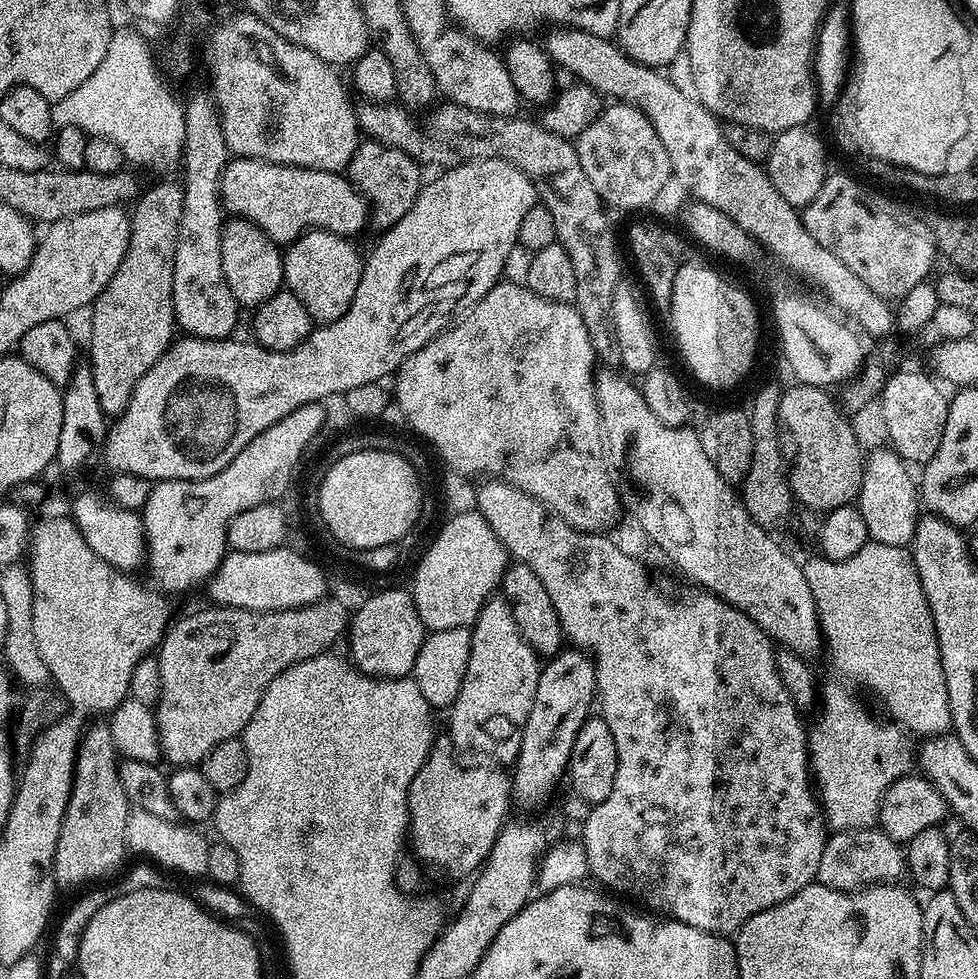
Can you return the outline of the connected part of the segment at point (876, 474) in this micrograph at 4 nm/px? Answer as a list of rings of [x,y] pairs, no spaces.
[[[891,447],[876,448],[867,453],[858,507],[866,522],[868,539],[873,544],[908,548],[922,515],[918,484],[911,476],[909,465]]]

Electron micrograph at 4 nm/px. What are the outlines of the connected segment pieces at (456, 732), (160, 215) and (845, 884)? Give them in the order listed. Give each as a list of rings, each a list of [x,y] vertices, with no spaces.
[[[493,595],[485,602],[471,629],[470,662],[466,662],[466,678],[462,678],[462,690],[458,690],[458,698],[454,698],[452,707],[446,712],[448,716],[446,736],[451,740],[453,749],[461,753],[481,752],[482,755],[492,759],[489,761],[500,766],[508,766],[520,753],[526,718],[530,718],[530,706],[534,706],[534,694],[538,690],[542,660],[522,638],[518,622],[514,622],[512,605],[503,595]]]
[[[164,178],[161,184],[153,188],[145,187],[138,199],[131,205],[130,242],[126,246],[126,254],[114,270],[114,278],[106,282],[102,294],[90,305],[92,312],[92,329],[88,332],[88,356],[94,374],[94,386],[98,390],[98,402],[102,402],[105,416],[115,418],[126,410],[132,397],[134,386],[162,358],[166,349],[174,343],[172,328],[177,327],[176,311],[172,305],[172,287],[174,286],[174,262],[176,247],[180,237],[180,223],[184,217],[184,190],[172,178]]]
[[[855,828],[833,831],[823,846],[817,881],[832,889],[855,891],[870,884],[894,882],[907,871],[907,857],[903,847],[892,841],[881,829]]]

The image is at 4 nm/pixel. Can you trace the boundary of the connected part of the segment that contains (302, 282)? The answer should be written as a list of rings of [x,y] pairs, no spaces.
[[[313,230],[299,236],[295,242],[287,245],[283,253],[284,284],[287,291],[292,292],[306,306],[317,325],[329,324],[346,310],[350,310],[350,302],[354,302],[354,294],[358,290],[362,256],[356,253],[351,239],[333,232]]]

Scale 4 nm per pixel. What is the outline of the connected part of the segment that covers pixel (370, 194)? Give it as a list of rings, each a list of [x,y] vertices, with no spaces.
[[[371,138],[361,139],[360,145],[350,158],[346,175],[352,181],[352,185],[368,198],[370,224],[371,227],[377,228],[377,233],[383,234],[389,228],[393,228],[404,217],[406,210],[414,206],[422,187],[420,172],[421,165],[417,164],[410,154]]]

